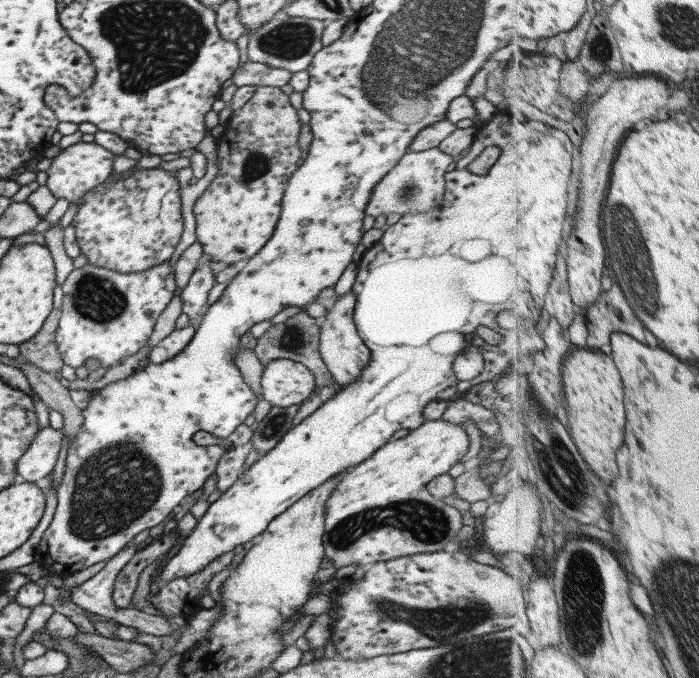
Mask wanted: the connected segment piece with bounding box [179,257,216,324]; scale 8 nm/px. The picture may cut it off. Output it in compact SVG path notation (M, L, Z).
M202 258L192 273L188 284L184 286L179 297L181 298L181 310L188 314L190 321L200 322L204 312L208 308L207 298L210 290L216 284L215 275L210 269L211 259Z

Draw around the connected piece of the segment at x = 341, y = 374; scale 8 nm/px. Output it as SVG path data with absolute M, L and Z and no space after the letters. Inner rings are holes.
M353 292L346 293L334 303L334 307L321 319L321 335L319 338L319 353L337 383L338 388L348 387L350 382L357 380L364 368L368 367L371 350L366 346L362 337L358 334L353 314L356 297Z

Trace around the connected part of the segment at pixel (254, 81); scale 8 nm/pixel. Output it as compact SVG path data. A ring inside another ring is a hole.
M246 61L233 74L233 84L243 86L281 87L288 84L293 72L285 68L270 68L260 62Z

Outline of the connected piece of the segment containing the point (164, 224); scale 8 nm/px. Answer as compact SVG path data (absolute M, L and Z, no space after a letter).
M132 169L127 178L112 174L78 200L74 225L80 252L87 262L116 272L142 272L172 258L182 234L180 184L172 171Z

